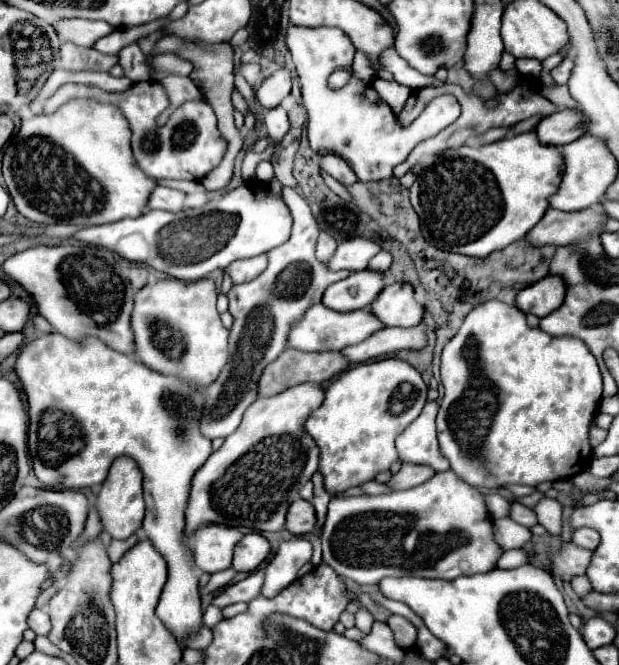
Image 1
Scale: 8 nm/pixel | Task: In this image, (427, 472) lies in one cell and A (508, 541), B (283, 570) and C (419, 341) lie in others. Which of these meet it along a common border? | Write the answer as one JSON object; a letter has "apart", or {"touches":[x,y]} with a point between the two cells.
{"A":"apart","B":"apart","C":"apart"}

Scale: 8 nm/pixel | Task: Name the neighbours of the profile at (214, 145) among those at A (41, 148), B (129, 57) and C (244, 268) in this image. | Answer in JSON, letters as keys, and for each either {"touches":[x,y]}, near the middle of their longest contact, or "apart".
{"A":{"touches":[126,121]},"B":{"touches":[142,80]},"C":"apart"}

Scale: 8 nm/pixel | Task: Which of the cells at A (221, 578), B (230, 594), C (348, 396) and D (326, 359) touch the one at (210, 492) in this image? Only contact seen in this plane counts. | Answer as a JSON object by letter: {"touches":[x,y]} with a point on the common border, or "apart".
{"A":"apart","B":"apart","C":{"touches":[309,433]},"D":{"touches":[290,386]}}

